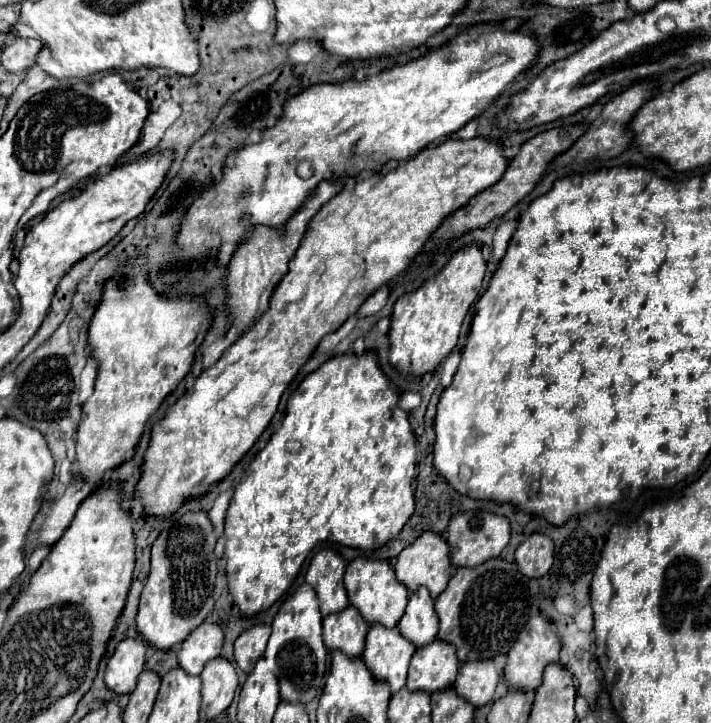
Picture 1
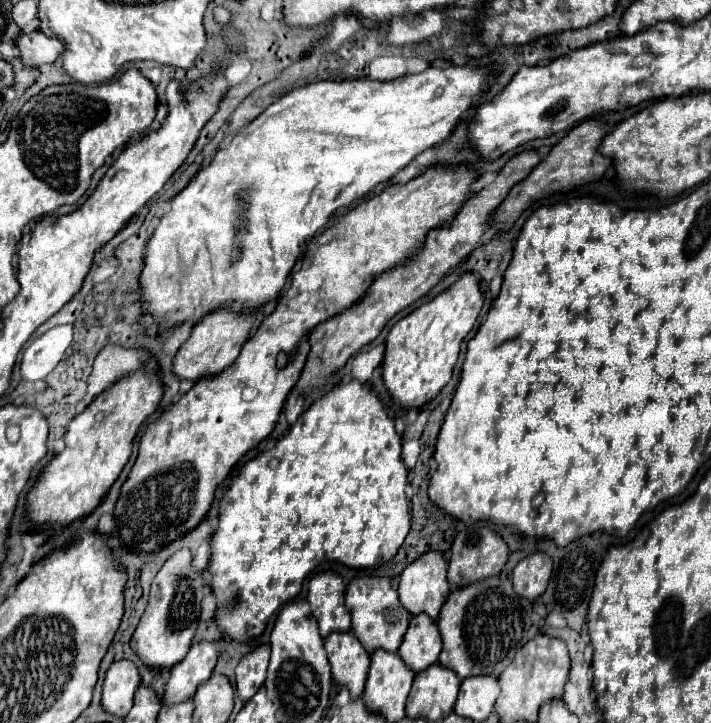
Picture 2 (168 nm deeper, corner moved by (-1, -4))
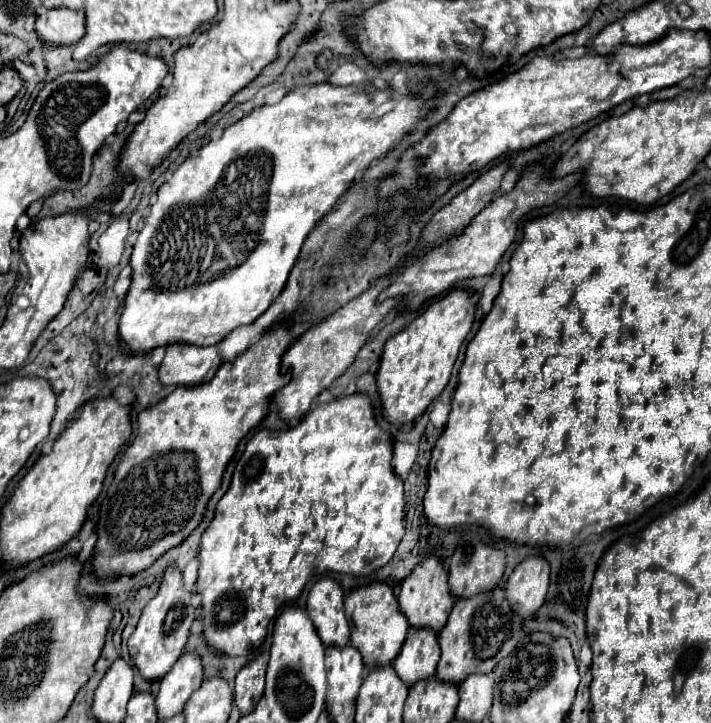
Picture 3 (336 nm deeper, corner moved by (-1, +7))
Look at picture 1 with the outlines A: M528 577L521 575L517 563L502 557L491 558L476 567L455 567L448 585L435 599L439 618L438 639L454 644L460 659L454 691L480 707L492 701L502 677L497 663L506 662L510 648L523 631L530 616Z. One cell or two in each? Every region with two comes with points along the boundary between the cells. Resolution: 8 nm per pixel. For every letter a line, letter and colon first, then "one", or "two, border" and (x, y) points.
A: two, border (461, 663), (474, 659), (491, 659), (496, 663)

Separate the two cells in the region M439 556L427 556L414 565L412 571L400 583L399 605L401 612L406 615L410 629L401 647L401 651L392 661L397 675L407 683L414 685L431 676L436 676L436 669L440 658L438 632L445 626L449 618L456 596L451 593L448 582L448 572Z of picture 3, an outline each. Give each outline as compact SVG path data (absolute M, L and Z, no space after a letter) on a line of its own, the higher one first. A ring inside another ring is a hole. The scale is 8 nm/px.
M427 556L414 565L412 571L400 583L399 605L412 627L431 627L439 632L449 618L456 596L451 593L448 582L448 572L439 556Z
M410 626L401 651L392 661L392 665L397 675L410 686L417 681L436 676L439 658L438 632L431 627Z

